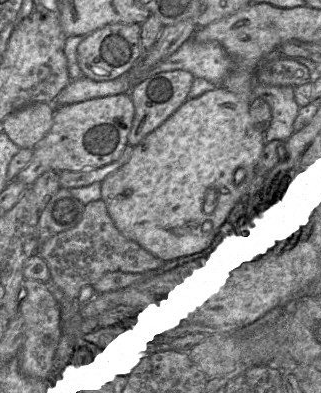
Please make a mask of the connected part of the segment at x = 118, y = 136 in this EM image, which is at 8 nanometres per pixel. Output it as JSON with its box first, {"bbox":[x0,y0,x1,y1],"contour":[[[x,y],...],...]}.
{"bbox":[16,93,135,187],"contour":[[[129,93],[56,106],[51,129],[33,148],[31,161],[16,179],[31,187],[37,178],[49,170],[82,171],[118,160],[128,145],[134,117],[135,108]]]}

